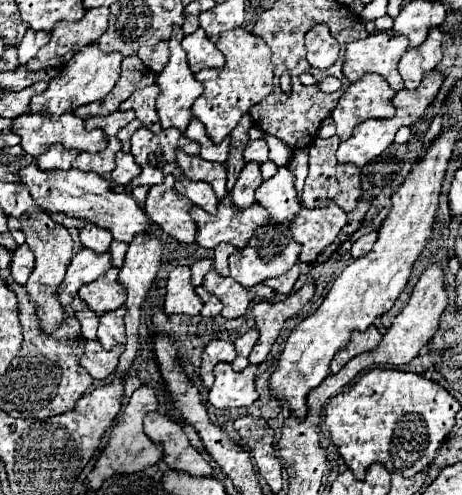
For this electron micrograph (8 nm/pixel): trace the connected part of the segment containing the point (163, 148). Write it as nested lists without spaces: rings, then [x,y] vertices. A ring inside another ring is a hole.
[[[146,128],[138,130],[132,138],[132,156],[142,168],[142,174],[130,184],[130,188],[140,184],[162,184],[168,174],[176,176],[176,148],[192,156],[200,154],[200,146],[190,142],[184,134],[178,134],[178,130],[164,130],[158,134],[150,134]]]

